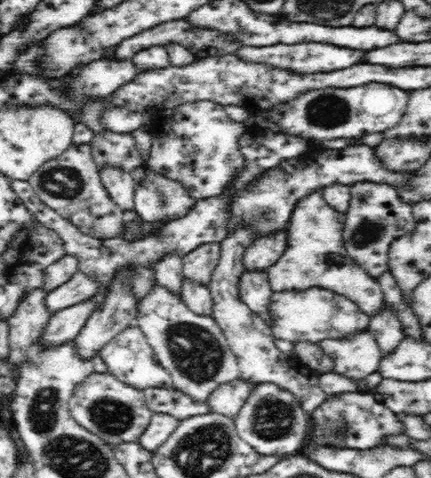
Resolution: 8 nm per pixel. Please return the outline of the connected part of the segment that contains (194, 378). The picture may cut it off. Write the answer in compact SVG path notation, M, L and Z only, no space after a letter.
M154 283L136 303L135 324L142 330L159 364L171 375L173 388L196 402L207 402L209 394L224 384L240 379L239 360L212 316L192 312L180 293Z

